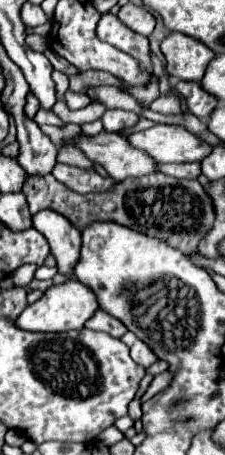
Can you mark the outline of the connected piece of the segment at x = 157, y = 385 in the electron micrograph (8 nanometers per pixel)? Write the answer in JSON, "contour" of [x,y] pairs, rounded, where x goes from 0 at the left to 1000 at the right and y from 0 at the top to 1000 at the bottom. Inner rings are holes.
{"contour":[[[724,818],[724,822],[707,822],[707,826],[689,826],[680,831],[680,840],[671,840],[671,848],[653,853],[653,862],[636,866],[636,875],[627,875],[627,884],[644,884],[644,879],[662,879],[662,875],[680,875],[716,853],[733,853],[742,844],[760,840],[760,822],[751,818]]]}

